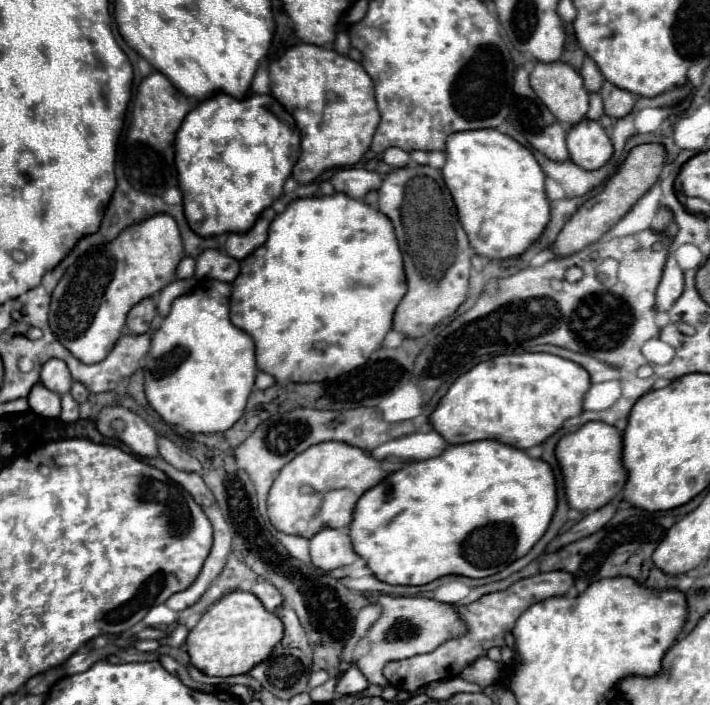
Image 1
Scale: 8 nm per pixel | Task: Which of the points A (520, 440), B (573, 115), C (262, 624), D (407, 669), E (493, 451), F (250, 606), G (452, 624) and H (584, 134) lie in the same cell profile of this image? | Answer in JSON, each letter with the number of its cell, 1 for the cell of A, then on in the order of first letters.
{"A":1,"B":2,"C":3,"D":4,"E":5,"F":3,"G":6,"H":7}

